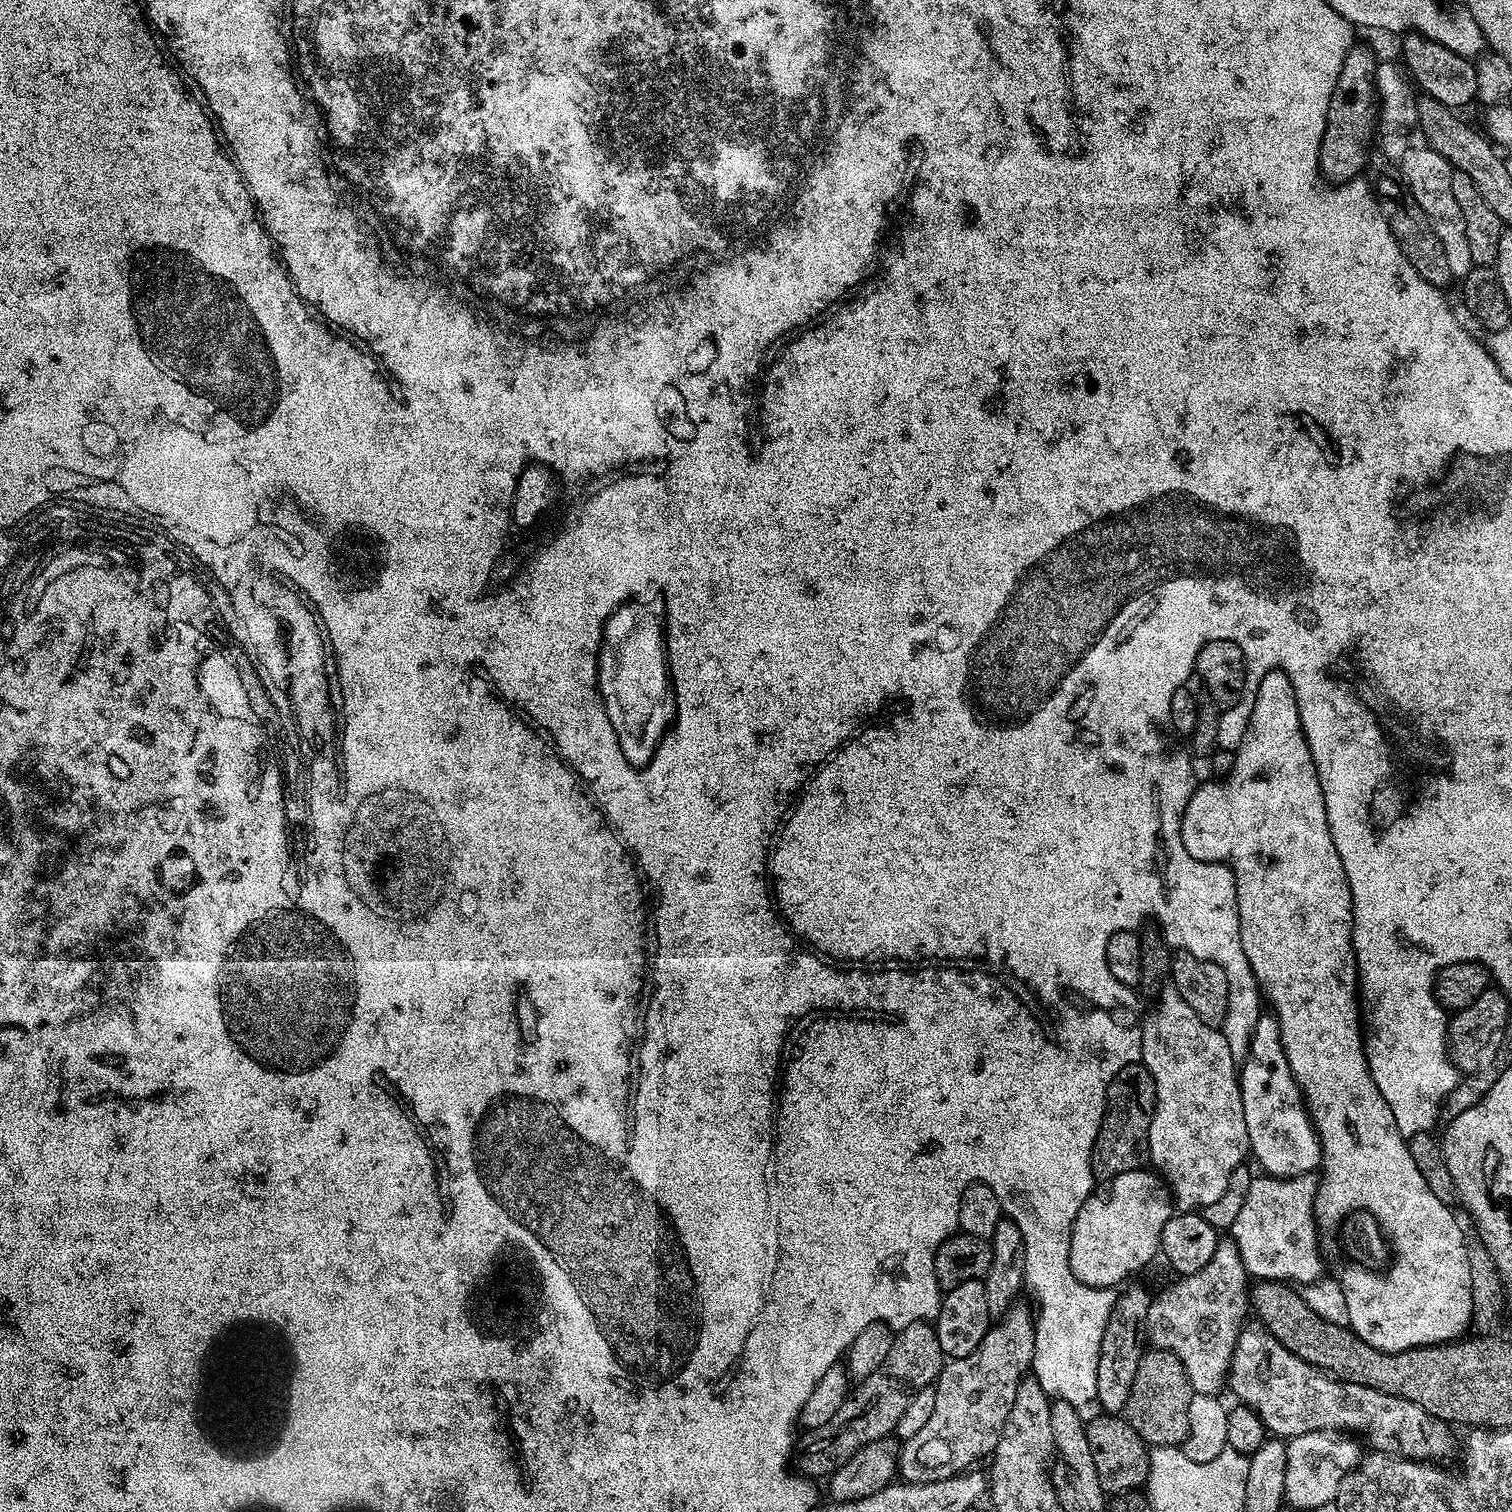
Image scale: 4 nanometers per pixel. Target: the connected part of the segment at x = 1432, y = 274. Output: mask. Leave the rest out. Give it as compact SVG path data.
M1373 153L1368 160L1368 170L1368 176L1373 181L1372 185L1377 197L1384 202L1387 200L1394 202L1392 210L1390 208L1387 215L1388 225L1391 233L1399 242L1400 249L1406 254L1407 260L1414 266L1418 274L1432 285L1439 288L1446 287L1447 283L1453 281L1453 276L1450 274L1450 266L1447 263L1442 242L1439 241L1438 234L1435 233L1434 226L1431 225L1425 210L1419 206L1417 200L1405 186L1399 167L1393 161L1391 163L1384 155Z

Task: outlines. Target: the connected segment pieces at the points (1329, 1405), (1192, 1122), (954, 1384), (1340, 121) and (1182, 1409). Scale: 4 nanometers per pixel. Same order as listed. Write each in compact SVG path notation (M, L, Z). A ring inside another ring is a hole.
M1263 1326L1245 1327L1240 1333L1240 1337L1236 1340L1236 1349L1232 1355L1232 1365L1228 1371L1228 1379L1226 1381L1227 1387L1232 1388L1232 1392L1237 1396L1239 1403L1243 1407L1250 1408L1258 1414L1258 1418L1264 1424L1265 1429L1273 1437L1276 1438L1291 1438L1293 1436L1301 1436L1307 1432L1338 1432L1341 1434L1357 1434L1361 1432L1362 1435L1368 1439L1368 1448L1374 1452L1385 1452L1388 1456L1405 1456L1408 1460L1422 1460L1425 1462L1440 1462L1443 1461L1443 1456L1448 1456L1452 1452L1452 1432L1449 1421L1440 1420L1436 1416L1430 1415L1422 1406L1418 1406L1414 1402L1410 1402L1406 1398L1398 1398L1394 1394L1382 1394L1382 1390L1370 1390L1370 1386L1358 1386L1354 1382L1346 1382L1345 1380L1337 1380L1334 1376L1329 1376L1319 1370L1313 1370L1308 1367L1306 1362L1302 1362L1302 1358L1298 1358L1294 1354L1290 1354L1290 1350L1286 1350L1286 1346L1282 1346L1278 1342L1278 1338L1274 1338L1268 1333L1267 1328Z
M1161 988L1154 1004L1156 1009L1149 1016L1147 1013L1142 1020L1140 1051L1140 1060L1156 1087L1156 1109L1150 1122L1147 1159L1150 1164L1152 1160L1151 1167L1168 1185L1175 1207L1181 1212L1194 1212L1222 1198L1230 1174L1234 1174L1234 1170L1245 1163L1250 1152L1246 1114L1242 1114L1238 1061L1230 1054L1223 1031L1202 1022L1202 1018L1198 1018L1198 1014L1186 1006L1186 998L1182 998L1176 988Z
M1013 1306L1002 1318L997 1319L988 1329L988 1333L978 1342L976 1349L966 1358L949 1359L940 1377L935 1382L934 1410L930 1419L924 1423L922 1430L914 1438L903 1441L899 1449L898 1476L906 1484L925 1484L938 1482L971 1469L980 1459L991 1457L998 1446L998 1438L1010 1418L1010 1406L1014 1406L1016 1391L1020 1381L1025 1379L1031 1369L1034 1358L1034 1334L1036 1321L1031 1307Z
M1360 42L1353 43L1342 62L1334 94L1330 94L1328 121L1320 147L1320 175L1330 184L1345 184L1347 180L1357 179L1365 171L1370 149L1364 144L1371 142L1372 135L1378 129L1380 115L1376 94L1377 63L1378 56Z
M1147 1349L1134 1374L1130 1398L1123 1411L1124 1419L1151 1447L1183 1445L1186 1434L1189 1433L1190 1399L1194 1395L1185 1368L1173 1352Z

